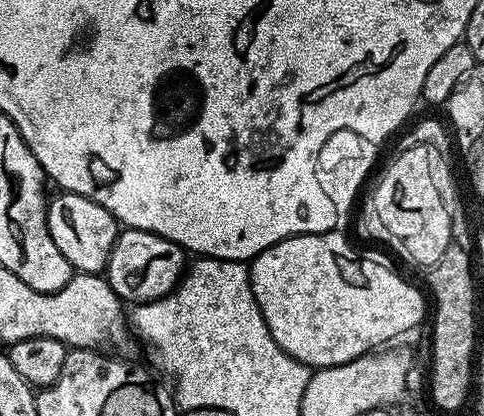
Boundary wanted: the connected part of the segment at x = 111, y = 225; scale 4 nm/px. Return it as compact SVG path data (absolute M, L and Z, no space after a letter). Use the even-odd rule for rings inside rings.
M62 192L58 197L49 201L48 230L52 234L52 242L64 258L68 258L71 269L75 273L101 273L110 261L114 243L120 231L120 225L114 216L104 206L92 202L75 192Z

